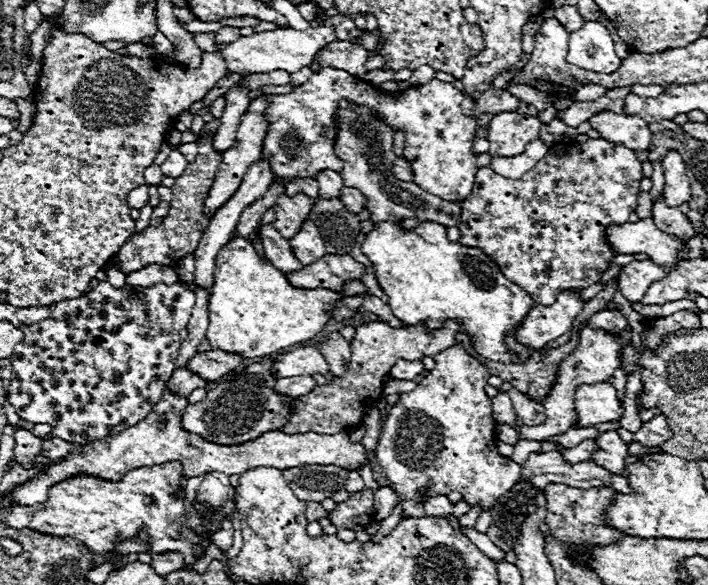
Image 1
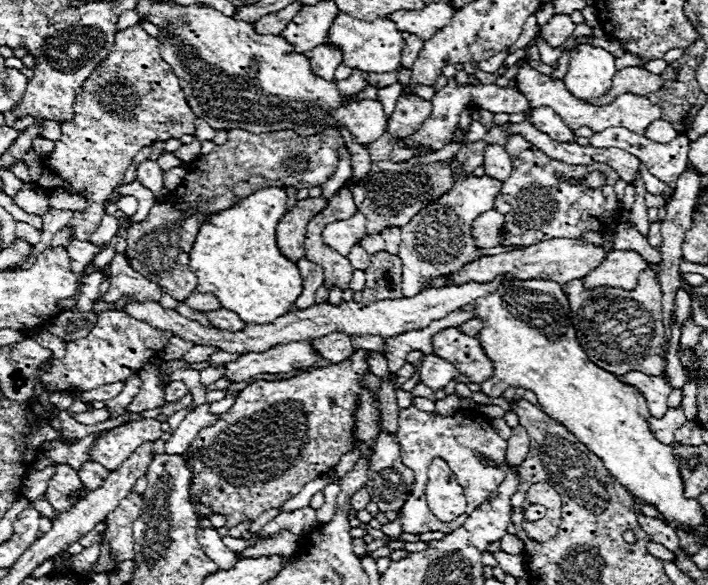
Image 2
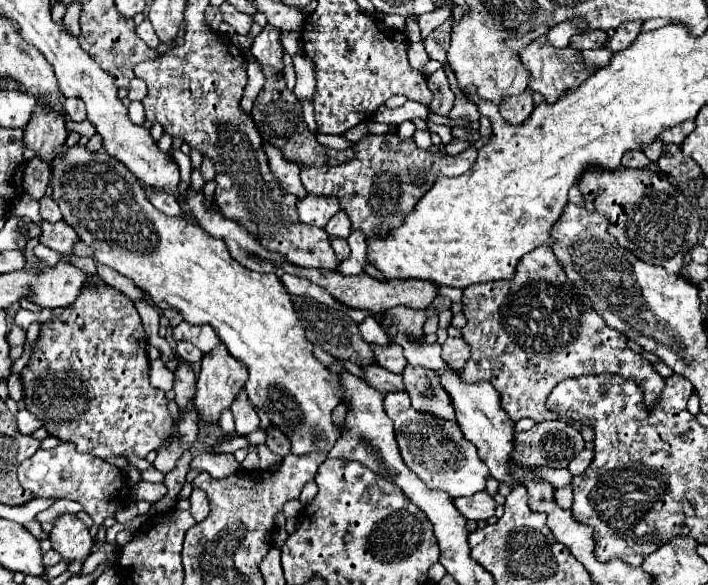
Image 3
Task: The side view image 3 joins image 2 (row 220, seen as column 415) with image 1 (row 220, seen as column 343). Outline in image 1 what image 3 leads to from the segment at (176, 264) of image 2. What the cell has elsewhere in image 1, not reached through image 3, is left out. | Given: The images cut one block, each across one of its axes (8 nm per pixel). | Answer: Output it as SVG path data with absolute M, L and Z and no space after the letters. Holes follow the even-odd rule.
M212 136L208 138L200 138L198 140L198 156L194 162L188 164L188 168L184 170L182 176L176 178L176 184L172 186L172 204L170 204L170 212L164 218L164 222L158 228L146 228L142 234L134 234L124 248L120 248L120 252L116 254L122 272L130 274L134 270L140 270L148 264L166 264L166 266L174 266L174 260L184 258L186 254L194 252L202 232L208 228L210 224L210 216L206 216L202 212L204 208L204 198L208 196L212 182L216 178L216 170L222 162L222 156L218 152L212 152Z

